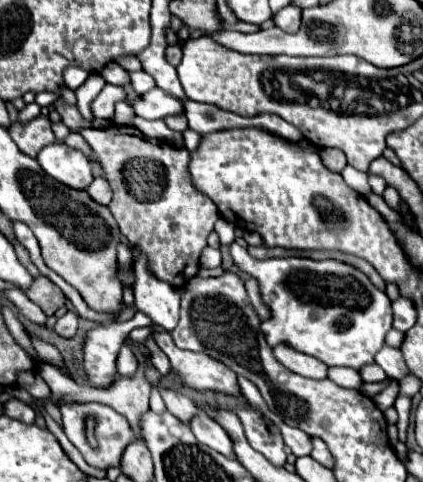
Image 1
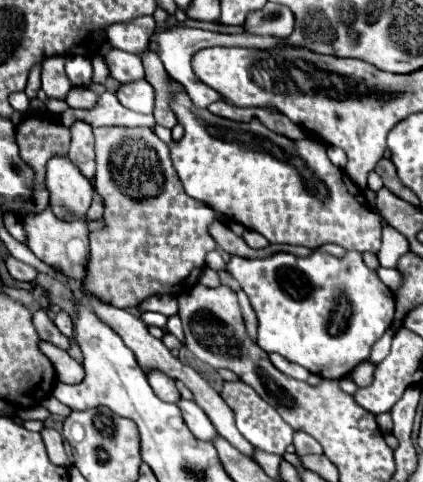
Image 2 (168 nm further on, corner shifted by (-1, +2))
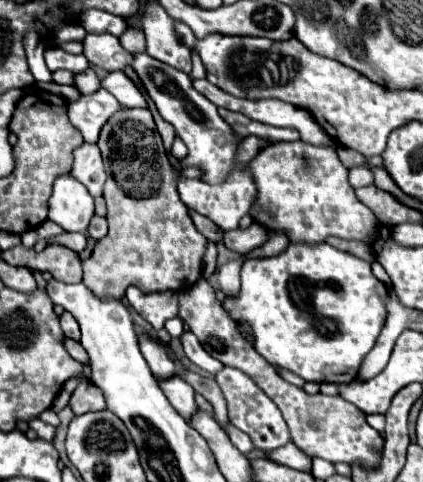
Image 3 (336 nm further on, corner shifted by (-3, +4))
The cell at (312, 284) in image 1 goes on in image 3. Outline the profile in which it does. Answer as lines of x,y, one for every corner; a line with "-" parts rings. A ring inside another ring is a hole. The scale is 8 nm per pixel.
290,242
288,248
284,252
280,252
278,256
270,256
270,258
260,258
260,260
246,260
246,264
242,266
242,286
240,286
240,292
238,296
232,296
232,298
226,298
222,302
222,308
228,312
228,316
236,322
246,322
256,338
256,350
258,354
262,354
270,364
278,364
286,370
290,370
292,374
300,376
302,380
306,382
334,382
334,384
342,384
342,382
352,382
356,380
356,374
358,374
358,368
360,368
360,362
362,358
372,350
380,330
382,330
382,324
386,320
386,308
384,308
384,296
382,296
382,290
386,290
386,286
372,274
370,270
370,262
366,260
360,260
348,252
342,252
342,250
336,250
332,248
330,244
322,242
322,244
306,244
306,242

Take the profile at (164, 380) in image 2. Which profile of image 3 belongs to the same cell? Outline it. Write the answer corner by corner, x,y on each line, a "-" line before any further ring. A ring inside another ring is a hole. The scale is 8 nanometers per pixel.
140,332
140,350
142,350
142,356
146,358
152,374
158,380
164,380
176,372
176,366
168,356
166,346
160,344
156,338
148,336
146,332

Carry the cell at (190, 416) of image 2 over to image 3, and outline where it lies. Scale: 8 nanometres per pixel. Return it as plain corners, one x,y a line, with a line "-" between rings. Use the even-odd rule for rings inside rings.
178,372
168,380
160,380
160,388
168,398
168,402
176,408
176,412
186,420
190,420
192,414
198,410
194,402
194,388

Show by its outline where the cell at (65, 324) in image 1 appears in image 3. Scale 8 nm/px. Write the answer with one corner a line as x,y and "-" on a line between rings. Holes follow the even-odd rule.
64,312
64,314
60,316
60,324
62,324
62,330
64,330
66,338
80,340
80,328
78,328
78,322
76,322
76,318
74,318
70,312

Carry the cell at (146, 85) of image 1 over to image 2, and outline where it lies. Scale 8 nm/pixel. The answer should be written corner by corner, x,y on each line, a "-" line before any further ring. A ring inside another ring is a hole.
114,48
114,50
110,50
110,52
104,56
104,60
106,60
106,64
110,66
110,76
116,78
118,82
128,84
128,82
144,80
142,60
136,58
134,54
128,54
128,52
122,52
122,50

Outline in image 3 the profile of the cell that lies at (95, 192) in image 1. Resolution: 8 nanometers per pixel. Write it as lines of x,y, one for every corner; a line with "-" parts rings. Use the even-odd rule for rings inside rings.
94,216
92,222
90,222
90,228
88,228
88,234
94,238
94,240
100,240
104,238
108,232
108,224
106,224
106,218
100,218
100,216

